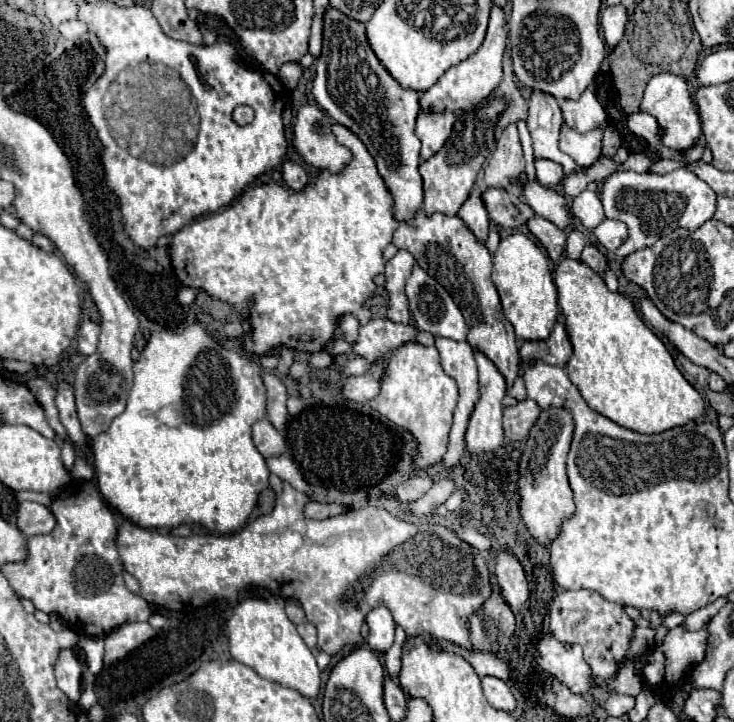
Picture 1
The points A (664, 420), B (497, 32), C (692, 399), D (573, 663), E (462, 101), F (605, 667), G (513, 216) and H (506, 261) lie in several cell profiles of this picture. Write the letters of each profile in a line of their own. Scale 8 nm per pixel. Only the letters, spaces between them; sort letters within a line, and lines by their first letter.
A C
B E
D
F
G
H

